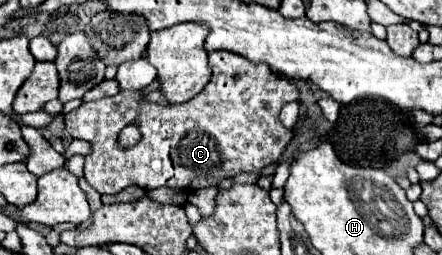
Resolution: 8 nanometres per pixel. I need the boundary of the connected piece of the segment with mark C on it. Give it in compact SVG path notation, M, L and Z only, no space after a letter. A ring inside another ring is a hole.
M224 50L210 52L208 64L212 70L208 86L182 106L156 106L144 102L140 92L120 92L118 96L108 96L96 102L82 102L76 110L64 114L66 132L72 138L94 144L92 154L86 156L84 164L84 178L92 188L96 188L100 194L116 194L128 186L140 186L144 190L168 186L174 190L192 192L198 188L216 186L224 178L232 178L240 172L262 172L280 158L292 138L292 130L282 126L278 114L286 102L298 100L296 84L272 72L266 64L248 62L246 58ZM132 122L140 126L142 140L132 148L118 148L118 132Z

